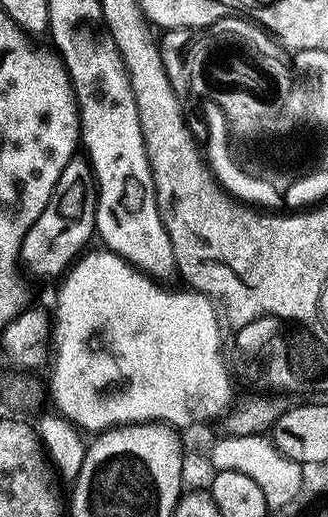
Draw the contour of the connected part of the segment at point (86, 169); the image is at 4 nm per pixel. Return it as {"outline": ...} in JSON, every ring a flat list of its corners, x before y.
{"outline":[[74,156,67,168,59,172,59,180,55,180,55,188,43,212,39,212,39,220,31,224,21,245,20,261,24,265,26,262,31,269,38,270,41,274,60,275,88,247,85,245,88,244,89,234,91,238,96,225,97,183,93,168,84,157]]}

